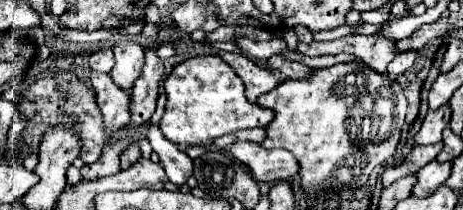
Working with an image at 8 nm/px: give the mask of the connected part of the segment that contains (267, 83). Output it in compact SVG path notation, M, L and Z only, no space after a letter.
M208 41L204 43L204 47L206 47L210 53L218 55L220 59L224 59L224 61L236 71L236 75L238 75L238 77L244 81L244 85L246 85L246 97L250 99L250 103L256 103L256 99L258 99L260 95L272 91L278 83L284 81L280 73L274 73L274 71L270 71L270 69L258 67L252 59L248 59L248 57L242 55L242 53L218 51L218 49L214 49Z

